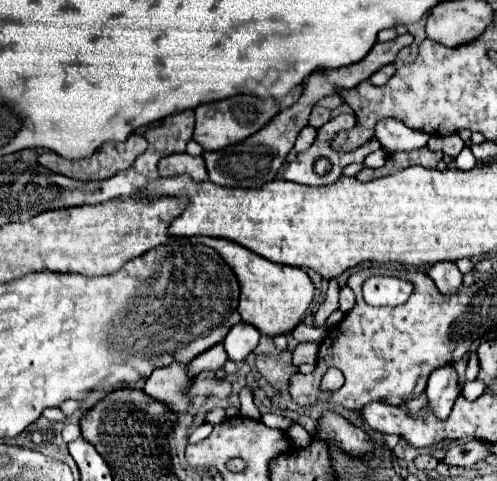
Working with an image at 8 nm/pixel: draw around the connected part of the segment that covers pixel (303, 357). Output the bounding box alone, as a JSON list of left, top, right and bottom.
[292,342,318,366]

